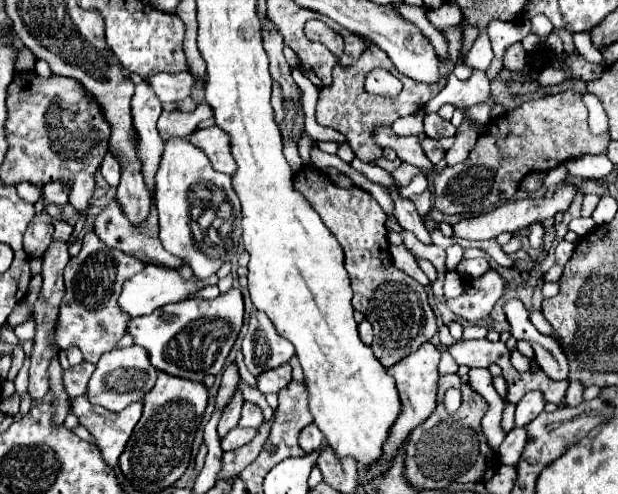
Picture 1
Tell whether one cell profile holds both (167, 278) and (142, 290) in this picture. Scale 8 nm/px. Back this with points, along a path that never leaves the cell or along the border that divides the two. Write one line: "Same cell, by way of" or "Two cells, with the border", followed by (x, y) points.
Same cell, by way of (156, 286)

